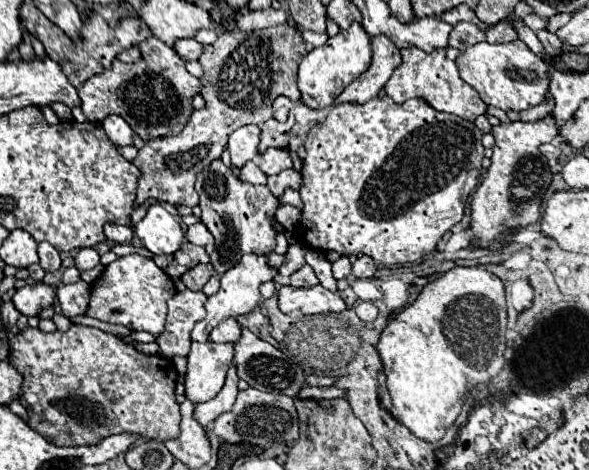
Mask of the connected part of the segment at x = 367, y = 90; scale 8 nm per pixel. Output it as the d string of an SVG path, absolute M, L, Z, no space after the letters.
M376 36L372 38L372 52L374 54L370 68L352 84L348 84L344 92L336 98L336 102L364 104L384 88L384 84L392 76L392 70L400 64L400 50L392 46L390 38Z

